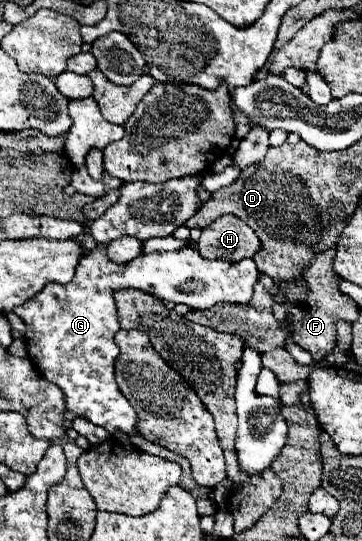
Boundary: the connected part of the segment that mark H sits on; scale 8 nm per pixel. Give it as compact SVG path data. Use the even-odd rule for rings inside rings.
M226 214L202 230L196 248L206 260L218 258L240 262L242 258L252 258L258 252L260 240L254 230L248 228L248 224L232 214Z

